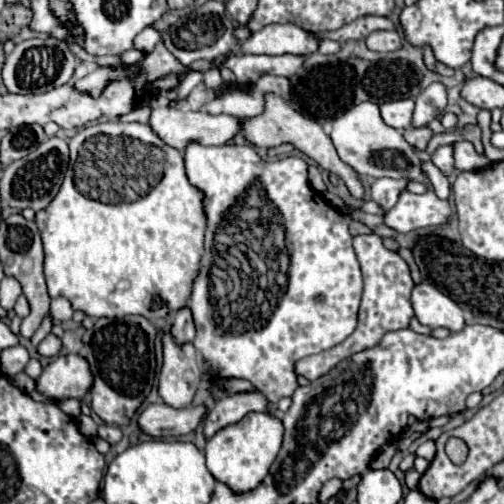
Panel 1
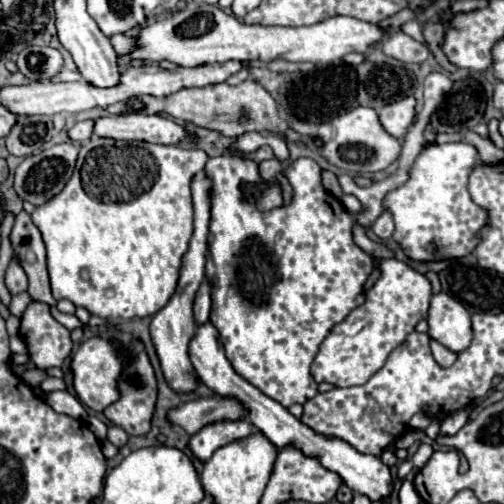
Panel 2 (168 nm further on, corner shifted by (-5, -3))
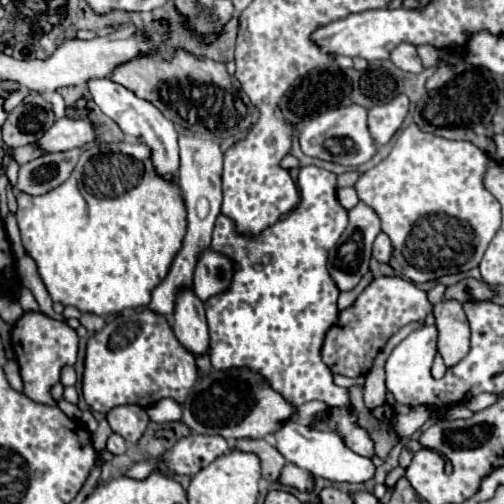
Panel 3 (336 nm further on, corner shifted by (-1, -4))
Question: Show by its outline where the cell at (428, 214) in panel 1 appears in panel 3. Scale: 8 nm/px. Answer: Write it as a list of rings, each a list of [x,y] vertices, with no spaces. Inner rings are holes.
[[[412,123],[396,139],[392,153],[376,167],[360,175],[354,189],[358,197],[378,213],[382,231],[392,241],[390,265],[398,271],[398,275],[414,283],[426,283],[442,275],[478,267],[486,247],[500,227],[500,203],[482,185],[488,161],[490,159],[476,145],[424,133],[416,123]]]

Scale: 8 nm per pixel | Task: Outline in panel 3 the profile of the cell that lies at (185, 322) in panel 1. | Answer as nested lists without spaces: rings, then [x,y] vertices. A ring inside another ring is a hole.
[[[206,249],[200,259],[198,259],[198,265],[196,265],[196,271],[194,271],[194,291],[196,291],[196,297],[200,301],[206,301],[210,299],[212,295],[224,291],[228,287],[228,283],[232,281],[232,263],[230,259],[226,259],[224,255],[212,251],[212,249]]]

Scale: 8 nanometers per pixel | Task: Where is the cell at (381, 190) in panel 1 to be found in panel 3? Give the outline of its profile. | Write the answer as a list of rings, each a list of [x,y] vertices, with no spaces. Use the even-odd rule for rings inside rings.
[[[378,233],[376,239],[374,239],[374,249],[372,249],[372,255],[378,259],[378,261],[388,261],[390,259],[390,253],[392,253],[392,245],[390,245],[390,239],[386,233]]]

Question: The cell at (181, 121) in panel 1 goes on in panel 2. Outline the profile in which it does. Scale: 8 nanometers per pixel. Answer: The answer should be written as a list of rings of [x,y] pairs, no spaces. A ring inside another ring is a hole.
[[[128,114],[102,116],[94,120],[94,134],[114,140],[144,140],[154,144],[178,144],[188,138],[186,130],[160,114]]]

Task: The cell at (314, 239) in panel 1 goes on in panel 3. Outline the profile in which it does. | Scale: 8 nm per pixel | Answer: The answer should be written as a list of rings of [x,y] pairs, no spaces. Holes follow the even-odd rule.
[[[308,165],[308,167],[300,167],[300,173],[298,173],[298,189],[300,189],[300,203],[296,205],[294,213],[288,213],[286,217],[282,217],[278,223],[274,223],[272,227],[266,227],[260,235],[244,235],[240,231],[236,231],[236,225],[232,223],[232,219],[228,219],[226,215],[220,215],[216,219],[216,225],[214,225],[214,235],[212,235],[212,251],[220,251],[222,255],[228,255],[228,259],[232,259],[232,263],[236,263],[236,275],[232,275],[232,287],[228,287],[228,291],[222,291],[220,295],[214,295],[212,299],[208,299],[204,303],[206,307],[206,319],[208,319],[208,327],[210,327],[210,359],[212,359],[212,365],[214,369],[218,371],[228,371],[232,367],[248,367],[250,371],[256,371],[258,375],[262,375],[270,387],[280,393],[290,405],[298,407],[298,405],[304,405],[308,401],[324,401],[326,405],[330,407],[336,407],[336,405],[348,405],[350,403],[350,395],[346,389],[342,387],[336,387],[332,383],[332,373],[330,369],[322,363],[320,359],[320,347],[322,347],[322,341],[324,341],[324,335],[326,331],[330,329],[330,325],[336,321],[338,317],[338,295],[340,295],[340,289],[336,287],[336,283],[332,283],[332,277],[328,275],[328,269],[326,269],[326,263],[328,263],[328,251],[336,245],[336,241],[340,239],[342,231],[346,229],[348,225],[348,215],[346,215],[346,209],[338,203],[336,199],[336,175],[330,173],[330,171],[324,171],[316,165]]]

